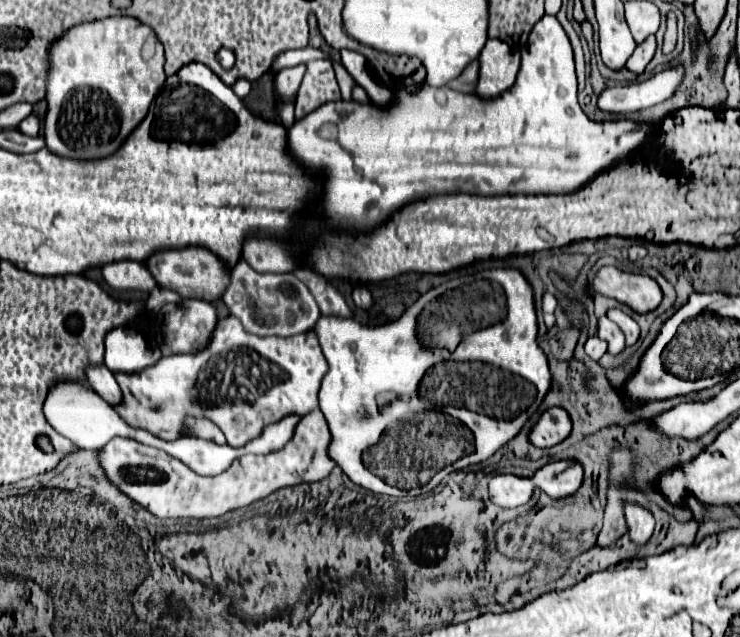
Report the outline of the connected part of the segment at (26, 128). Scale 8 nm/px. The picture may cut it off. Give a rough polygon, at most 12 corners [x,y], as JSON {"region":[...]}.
{"region":[[29,115],[19,129],[29,137],[39,135],[39,119]]}

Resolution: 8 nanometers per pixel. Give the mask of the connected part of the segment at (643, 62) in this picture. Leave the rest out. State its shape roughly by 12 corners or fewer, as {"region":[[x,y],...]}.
{"region":[[655,37],[637,45],[627,69],[641,75],[655,55]]}

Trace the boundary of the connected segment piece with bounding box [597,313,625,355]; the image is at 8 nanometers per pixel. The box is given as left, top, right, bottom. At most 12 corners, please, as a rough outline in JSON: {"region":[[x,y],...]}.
{"region":[[605,315],[599,317],[599,335],[607,353],[625,349],[621,329]]}

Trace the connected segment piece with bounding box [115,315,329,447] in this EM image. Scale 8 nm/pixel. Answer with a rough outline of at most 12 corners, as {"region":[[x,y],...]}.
{"region":[[219,319],[205,351],[117,373],[129,425],[161,439],[207,417],[243,447],[317,409],[313,331]]}

